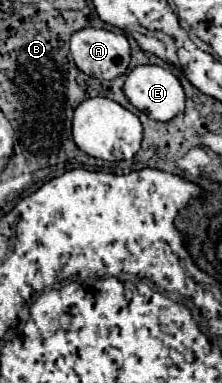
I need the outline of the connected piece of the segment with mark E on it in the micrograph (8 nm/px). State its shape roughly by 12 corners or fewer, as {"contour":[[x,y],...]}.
{"contour":[[159,65],[131,69],[123,91],[169,121],[185,109],[179,79]]}

